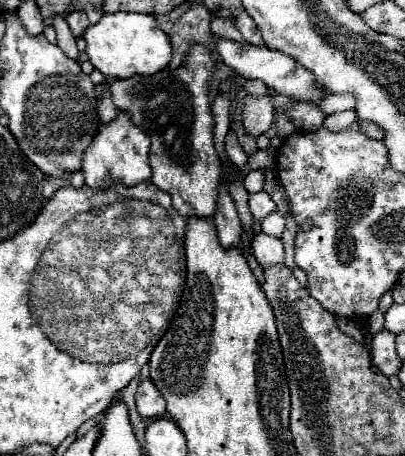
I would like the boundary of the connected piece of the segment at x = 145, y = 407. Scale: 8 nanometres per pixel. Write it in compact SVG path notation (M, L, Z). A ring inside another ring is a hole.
M145 379L137 387L137 409L145 419L155 419L165 415L165 399L159 393L159 389L153 387L151 379Z

